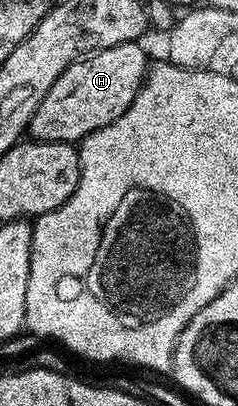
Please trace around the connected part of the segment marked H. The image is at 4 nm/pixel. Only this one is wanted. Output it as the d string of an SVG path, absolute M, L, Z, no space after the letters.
M141 41L116 44L116 48L104 48L87 54L79 62L73 62L48 88L48 96L40 100L28 127L29 133L40 142L81 143L92 132L115 122L136 100L146 78L148 61Z

